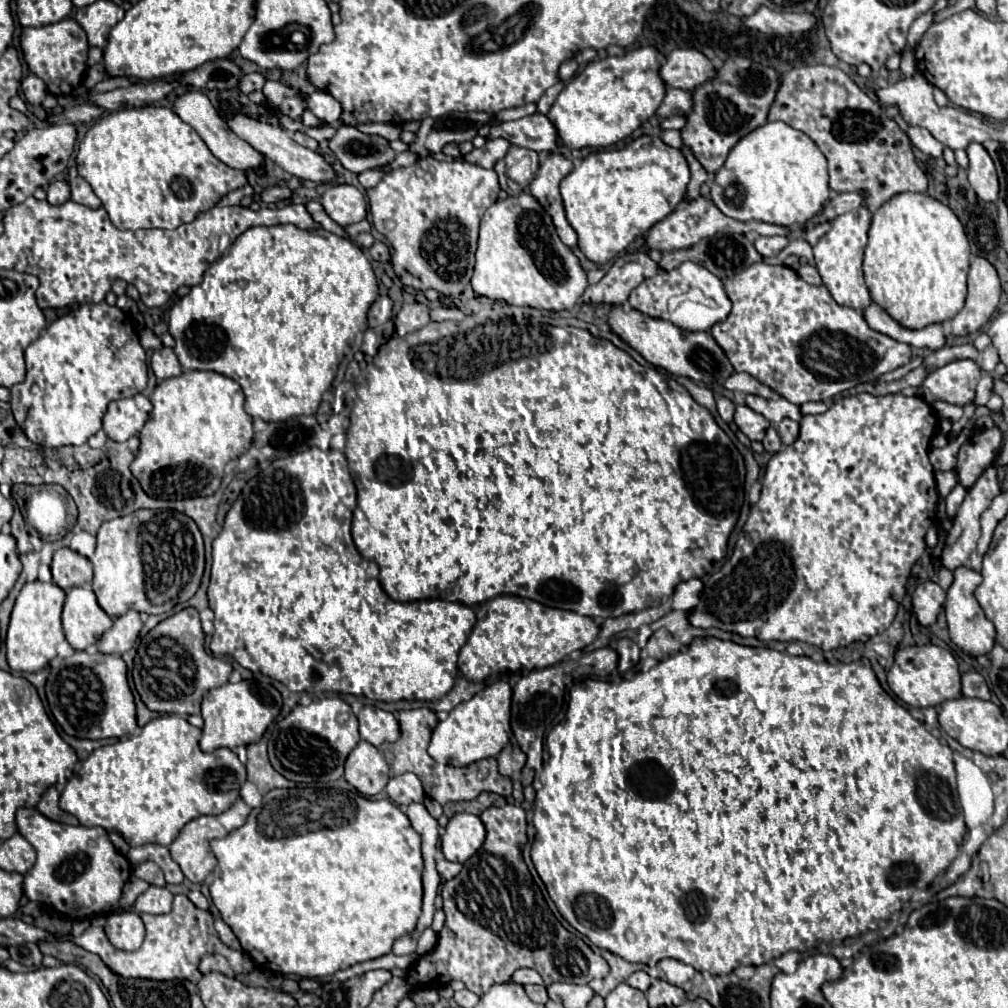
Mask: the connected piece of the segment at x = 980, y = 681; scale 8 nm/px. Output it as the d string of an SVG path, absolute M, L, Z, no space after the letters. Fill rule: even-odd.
M976 671L964 673L962 675L962 695L976 697L976 699L990 699L990 689L986 685L986 679Z

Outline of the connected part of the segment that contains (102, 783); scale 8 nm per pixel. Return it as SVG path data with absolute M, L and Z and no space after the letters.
M162 715L150 721L140 735L98 747L82 763L80 771L66 783L60 795L60 807L76 815L80 825L98 825L108 831L118 831L130 843L130 847L140 847L148 843L168 847L190 819L224 813L238 799L240 787L246 781L246 767L240 763L236 753L226 747L204 753L198 747L200 735L202 731L190 725L184 717Z

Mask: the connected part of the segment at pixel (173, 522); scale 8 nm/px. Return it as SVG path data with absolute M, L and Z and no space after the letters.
M138 509L136 513L112 519L102 523L98 531L98 547L92 557L94 565L94 581L92 591L100 607L116 619L124 615L128 609L136 609L140 613L158 615L174 609L178 603L188 601L200 587L200 579L204 573L204 543L198 525L184 513L172 509Z

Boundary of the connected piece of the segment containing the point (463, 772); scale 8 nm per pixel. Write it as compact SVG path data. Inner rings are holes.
M412 709L412 711L400 711L398 715L400 727L402 727L402 737L394 743L386 743L380 747L382 755L386 757L392 775L402 775L406 771L416 773L418 779L424 785L424 793L432 799L436 799L440 805L446 805L448 801L470 801L476 799L482 791L492 791L500 793L504 797L512 795L512 781L504 775L498 773L498 763L496 759L482 759L478 763L466 765L466 767L450 767L450 765L438 765L430 755L428 755L428 743L430 735L438 723L436 713L430 709ZM482 767L486 767L486 773L482 773Z

